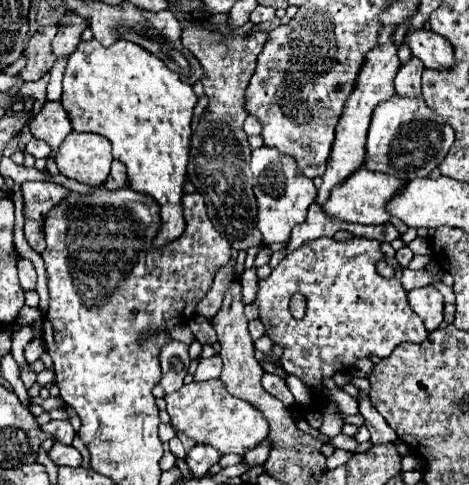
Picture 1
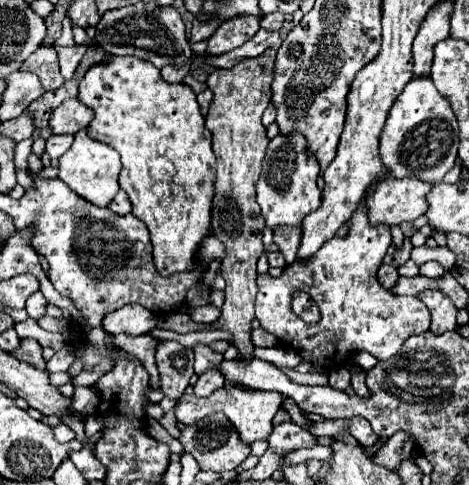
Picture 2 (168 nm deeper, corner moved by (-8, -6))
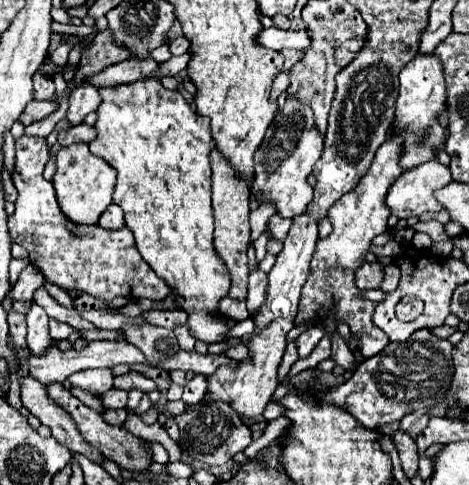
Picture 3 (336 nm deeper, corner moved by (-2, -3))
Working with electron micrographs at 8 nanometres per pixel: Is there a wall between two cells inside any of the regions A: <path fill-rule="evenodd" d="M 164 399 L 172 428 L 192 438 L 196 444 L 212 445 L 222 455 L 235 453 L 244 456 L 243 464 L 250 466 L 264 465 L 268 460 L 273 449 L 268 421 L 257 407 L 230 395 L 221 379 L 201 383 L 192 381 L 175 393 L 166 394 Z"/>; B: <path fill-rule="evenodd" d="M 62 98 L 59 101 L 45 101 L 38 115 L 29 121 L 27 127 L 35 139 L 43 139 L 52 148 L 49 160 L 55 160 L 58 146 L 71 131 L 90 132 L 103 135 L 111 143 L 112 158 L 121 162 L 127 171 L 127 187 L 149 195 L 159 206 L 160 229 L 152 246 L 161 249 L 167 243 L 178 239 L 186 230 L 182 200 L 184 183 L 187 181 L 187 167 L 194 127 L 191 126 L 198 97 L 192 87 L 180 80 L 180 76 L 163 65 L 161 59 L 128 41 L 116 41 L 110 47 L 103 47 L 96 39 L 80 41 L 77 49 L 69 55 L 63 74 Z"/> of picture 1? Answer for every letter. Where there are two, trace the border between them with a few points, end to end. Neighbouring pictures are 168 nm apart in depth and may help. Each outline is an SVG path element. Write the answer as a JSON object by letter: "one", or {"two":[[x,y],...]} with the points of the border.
{"A":{"two":[[269,436],[265,436],[244,456]]},"B":{"two":[[61,100],[61,104],[67,112],[73,129]]}}

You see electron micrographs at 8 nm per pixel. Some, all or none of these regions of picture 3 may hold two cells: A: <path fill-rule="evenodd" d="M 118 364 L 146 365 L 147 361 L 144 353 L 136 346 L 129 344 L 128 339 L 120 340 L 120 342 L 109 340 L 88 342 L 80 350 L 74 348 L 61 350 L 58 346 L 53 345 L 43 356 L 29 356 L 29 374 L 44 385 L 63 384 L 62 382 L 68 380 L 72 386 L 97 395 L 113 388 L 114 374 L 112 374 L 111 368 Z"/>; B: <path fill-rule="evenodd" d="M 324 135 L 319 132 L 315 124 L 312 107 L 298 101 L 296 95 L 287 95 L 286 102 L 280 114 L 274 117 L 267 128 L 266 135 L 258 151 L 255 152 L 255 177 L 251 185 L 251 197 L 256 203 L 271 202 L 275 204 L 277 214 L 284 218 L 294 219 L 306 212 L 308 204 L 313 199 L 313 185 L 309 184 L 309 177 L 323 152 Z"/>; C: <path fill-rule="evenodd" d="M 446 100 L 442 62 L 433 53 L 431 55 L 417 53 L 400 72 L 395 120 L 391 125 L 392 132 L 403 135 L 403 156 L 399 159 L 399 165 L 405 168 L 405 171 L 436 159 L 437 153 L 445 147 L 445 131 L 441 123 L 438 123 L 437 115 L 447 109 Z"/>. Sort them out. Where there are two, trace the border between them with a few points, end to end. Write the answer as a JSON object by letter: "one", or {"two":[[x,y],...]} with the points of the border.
{"A":{"two":[[110,369],[105,367],[76,371],[67,379]]},"B":"one","C":"one"}

